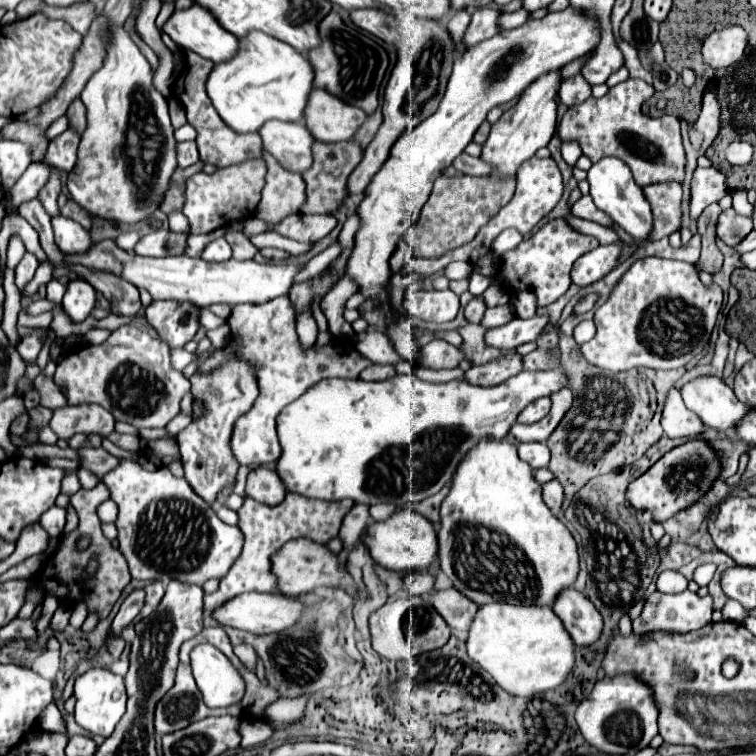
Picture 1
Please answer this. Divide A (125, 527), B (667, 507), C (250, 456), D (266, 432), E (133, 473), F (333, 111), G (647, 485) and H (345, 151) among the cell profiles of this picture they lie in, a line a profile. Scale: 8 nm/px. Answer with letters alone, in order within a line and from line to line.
A E
B G
C D
F
H

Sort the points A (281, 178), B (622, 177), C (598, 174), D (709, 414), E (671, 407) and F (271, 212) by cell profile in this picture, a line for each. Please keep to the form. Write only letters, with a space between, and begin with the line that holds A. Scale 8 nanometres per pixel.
A F
B C
D
E

